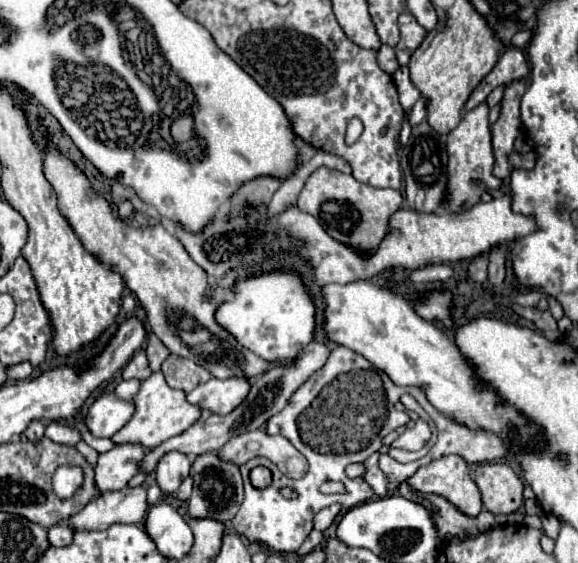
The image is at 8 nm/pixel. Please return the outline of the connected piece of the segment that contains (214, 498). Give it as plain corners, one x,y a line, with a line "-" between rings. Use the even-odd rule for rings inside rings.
205,453
203,457
195,459
191,467
191,475
195,483
193,483
193,495
185,511
191,517
211,517
223,523
231,521
243,503
243,481
241,481
239,469
231,463
219,461
217,453

